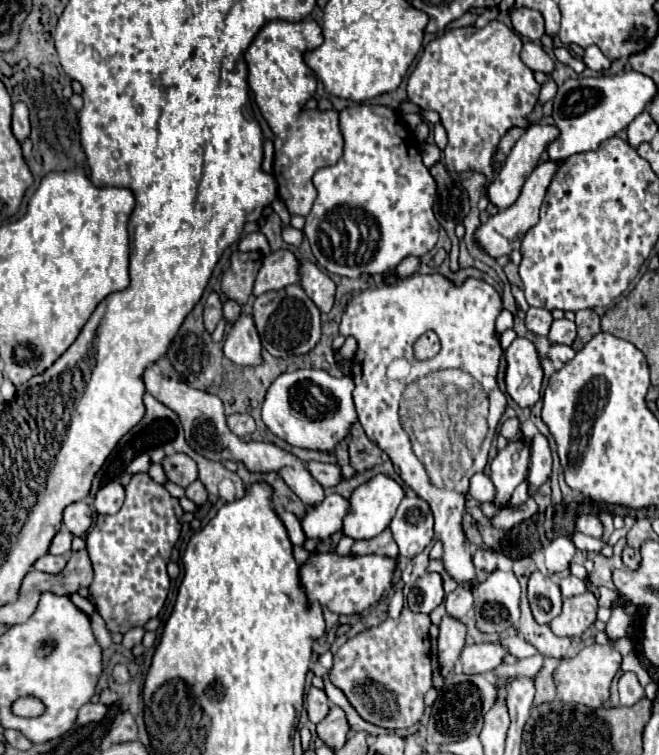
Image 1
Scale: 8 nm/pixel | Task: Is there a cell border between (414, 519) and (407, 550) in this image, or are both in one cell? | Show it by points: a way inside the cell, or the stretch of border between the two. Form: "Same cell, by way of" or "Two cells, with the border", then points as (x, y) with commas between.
Same cell, by way of (422, 529), (405, 544)

